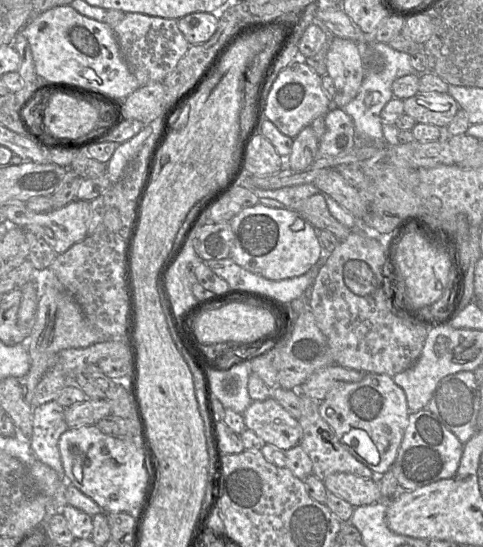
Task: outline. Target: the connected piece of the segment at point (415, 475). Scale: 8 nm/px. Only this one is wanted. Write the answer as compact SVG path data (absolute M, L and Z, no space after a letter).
M428 409L411 412L396 460L392 465L400 493L453 477L460 464L463 445L457 436Z

